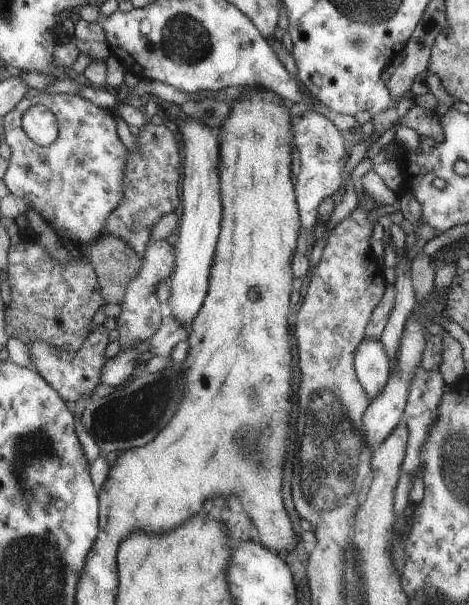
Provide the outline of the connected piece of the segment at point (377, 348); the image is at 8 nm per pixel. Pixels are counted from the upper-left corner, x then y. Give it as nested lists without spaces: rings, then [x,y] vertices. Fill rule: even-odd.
[[[372,338],[362,339],[356,349],[353,368],[370,401],[376,398],[384,389],[390,372],[389,356],[386,355],[381,341]]]

